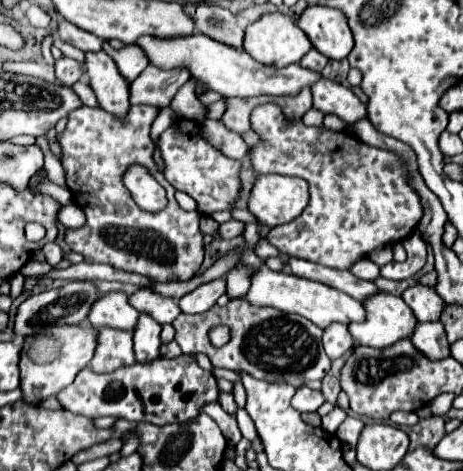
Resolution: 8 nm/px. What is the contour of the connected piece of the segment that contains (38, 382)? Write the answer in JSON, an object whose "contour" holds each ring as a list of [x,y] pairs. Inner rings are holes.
{"contour":[[[71,325],[71,327],[49,327],[45,333],[37,333],[31,337],[25,339],[21,357],[20,357],[20,389],[23,393],[23,401],[27,404],[37,405],[42,399],[48,397],[55,397],[63,387],[71,385],[75,375],[85,367],[89,365],[91,357],[93,357],[93,351],[95,351],[95,329],[89,327],[79,327],[79,325]],[[35,337],[49,337],[53,341],[59,343],[59,353],[57,353],[57,359],[55,361],[49,361],[49,363],[39,363],[35,361],[29,351],[31,351],[31,345],[35,341]]]}

